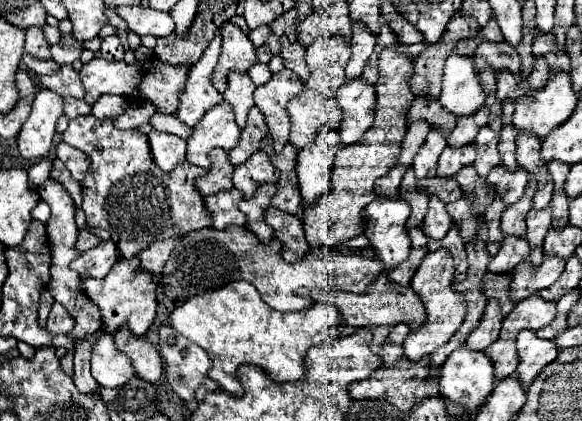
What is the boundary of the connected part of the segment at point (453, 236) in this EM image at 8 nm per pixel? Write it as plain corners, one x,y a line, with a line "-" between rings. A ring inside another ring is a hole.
452,227
450,233
448,233
442,241
430,239
430,241
428,241
428,249
432,249
432,251
448,249
448,251
452,253
452,257
454,257
454,265
456,265
458,271
464,269
464,265
466,265
466,251
464,251
464,243
462,243
462,239
460,239
458,227

